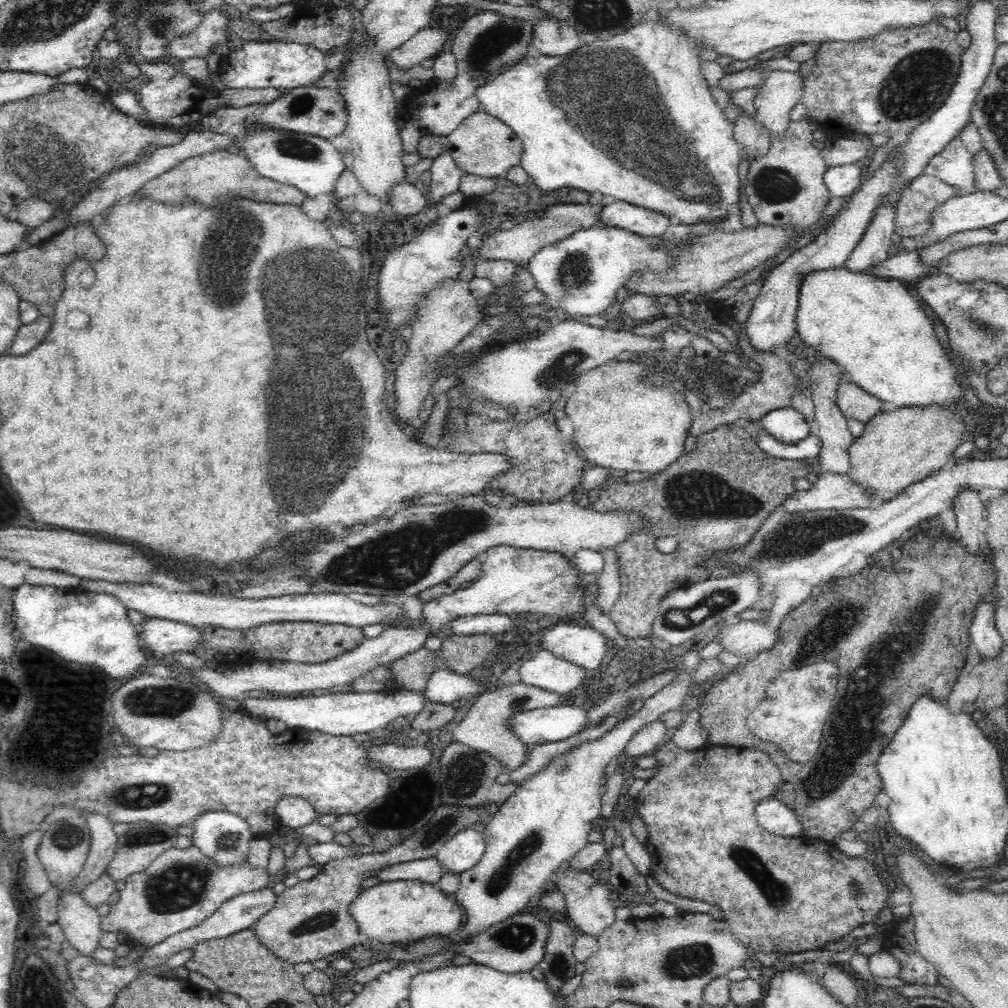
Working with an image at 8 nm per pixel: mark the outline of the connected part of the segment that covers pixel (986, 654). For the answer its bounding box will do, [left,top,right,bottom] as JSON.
[969,602,1002,658]

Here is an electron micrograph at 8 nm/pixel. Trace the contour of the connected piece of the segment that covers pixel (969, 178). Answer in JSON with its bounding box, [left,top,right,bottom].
[922,136,974,195]

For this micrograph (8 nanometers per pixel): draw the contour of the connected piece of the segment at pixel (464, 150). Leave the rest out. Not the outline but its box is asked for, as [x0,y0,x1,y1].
[444,111,523,178]

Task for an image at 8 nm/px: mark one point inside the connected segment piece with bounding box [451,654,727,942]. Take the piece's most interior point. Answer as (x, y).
(544, 823)

